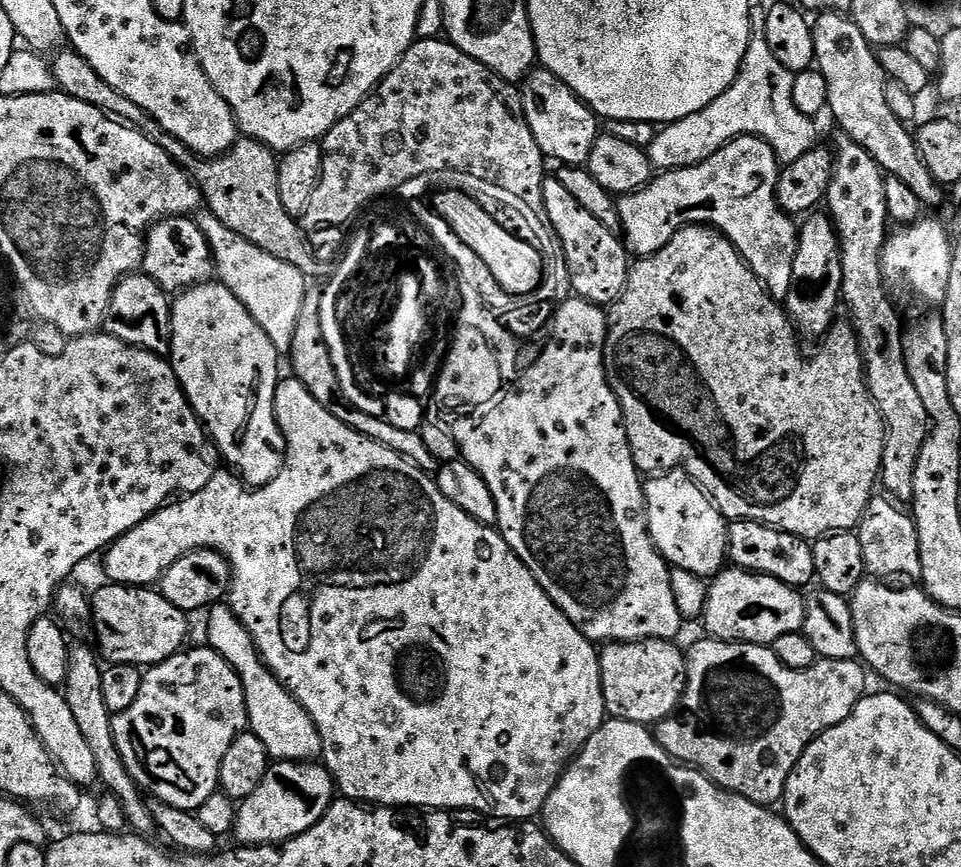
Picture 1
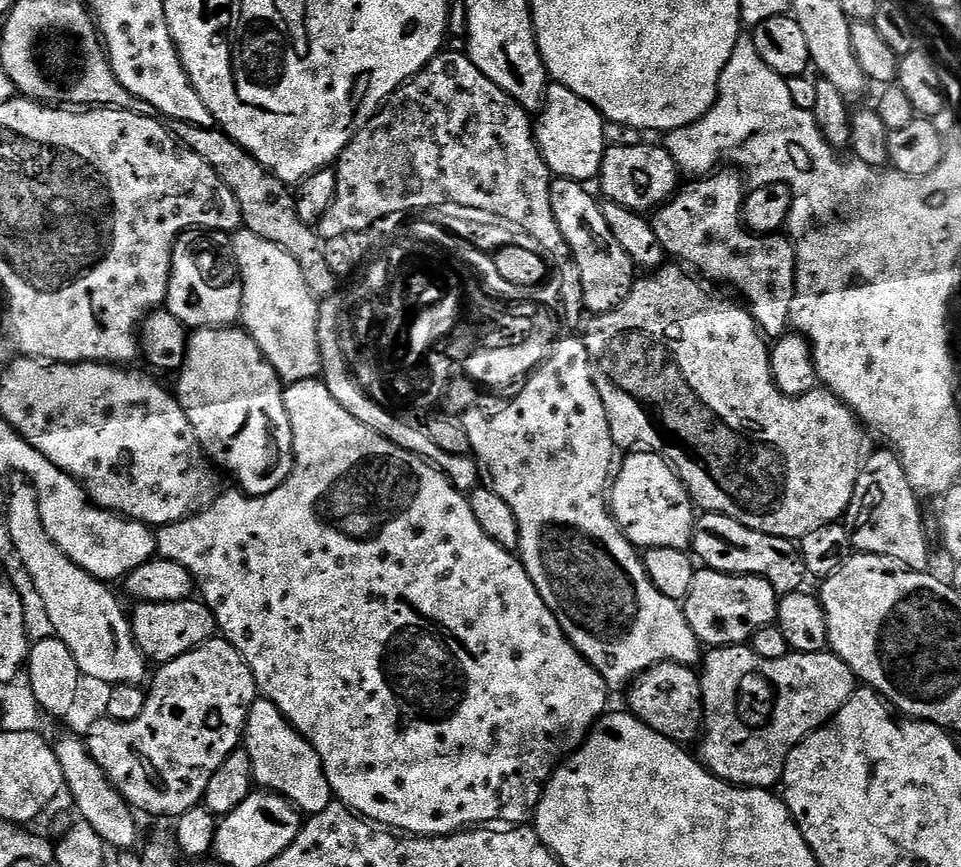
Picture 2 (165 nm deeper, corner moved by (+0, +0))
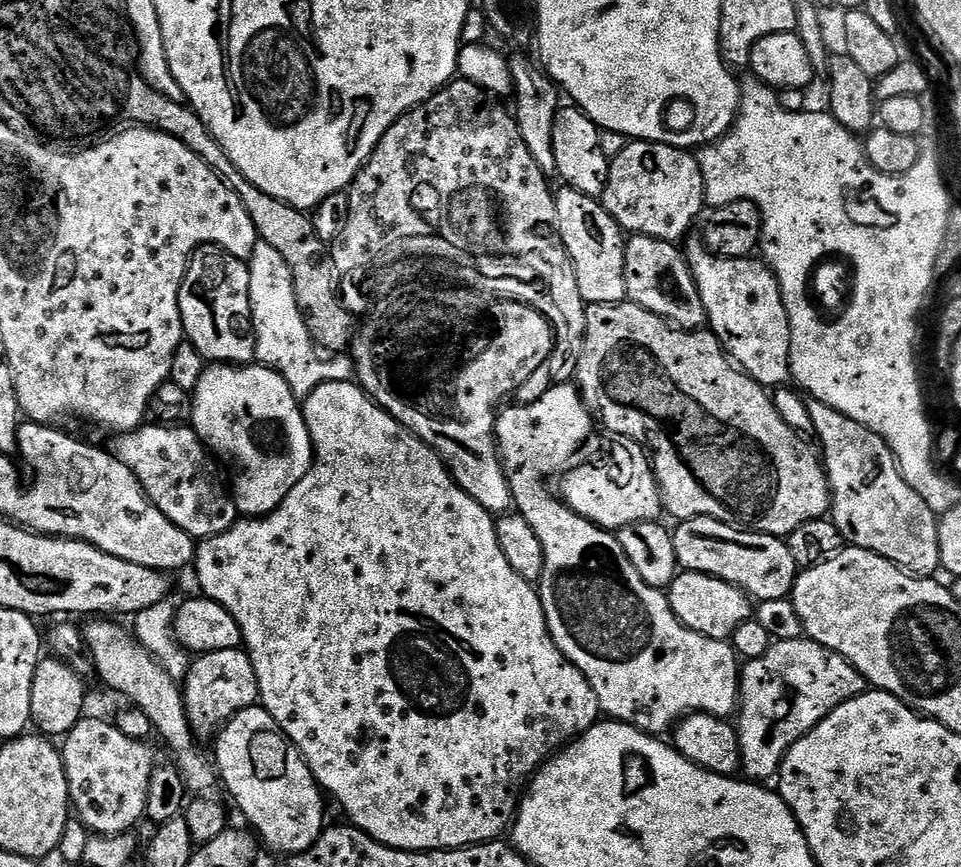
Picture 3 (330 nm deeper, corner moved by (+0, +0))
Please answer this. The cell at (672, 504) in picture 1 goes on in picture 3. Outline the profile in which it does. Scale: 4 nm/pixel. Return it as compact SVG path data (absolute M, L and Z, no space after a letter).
M616 442L613 448L602 449L593 460L569 467L558 480L558 496L564 505L592 524L609 530L643 520L659 521L662 516L660 486L652 473L652 465L647 459L639 460L627 447L631 448L627 443Z

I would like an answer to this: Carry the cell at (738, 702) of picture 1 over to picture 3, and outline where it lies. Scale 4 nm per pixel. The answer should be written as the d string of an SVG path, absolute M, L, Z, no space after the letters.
M801 638L799 640L777 640L773 643L770 650L766 650L766 654L762 654L762 658L757 660L749 660L743 665L740 674L740 698L738 701L738 717L740 721L735 721L734 727L736 736L740 740L740 762L742 772L749 781L752 782L768 782L768 780L777 775L780 771L780 764L784 761L784 755L789 748L794 746L794 742L798 742L808 733L814 726L818 726L818 722L822 722L831 714L839 704L845 704L847 700L852 700L855 696L861 696L866 690L866 681L862 673L853 666L849 660L844 660L837 652L829 652L821 644L815 644L810 639Z

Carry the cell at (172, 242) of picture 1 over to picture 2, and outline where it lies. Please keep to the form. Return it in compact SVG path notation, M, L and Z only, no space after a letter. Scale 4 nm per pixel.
M227 231L181 232L172 251L166 311L174 314L185 329L233 327L240 320L243 285L232 237Z

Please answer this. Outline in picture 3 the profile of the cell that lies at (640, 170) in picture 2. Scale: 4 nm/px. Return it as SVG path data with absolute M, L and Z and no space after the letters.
M648 140L625 144L628 145L617 156L613 155L608 165L608 181L602 197L604 209L620 223L625 233L673 242L683 241L689 235L687 232L691 230L692 223L701 219L706 208L699 159L691 151L669 144L651 144Z

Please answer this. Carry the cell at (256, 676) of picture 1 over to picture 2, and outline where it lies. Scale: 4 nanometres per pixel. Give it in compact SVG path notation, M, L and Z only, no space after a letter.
M258 698L248 712L244 727L243 751L252 763L252 779L261 789L285 796L301 813L316 816L334 802L332 787L324 773L320 755L314 746L274 706L274 702Z

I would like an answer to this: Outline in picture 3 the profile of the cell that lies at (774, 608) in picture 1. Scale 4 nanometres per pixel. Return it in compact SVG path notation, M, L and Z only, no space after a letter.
M681 571L668 585L666 595L674 614L684 623L684 627L711 640L731 641L734 630L754 616L754 604L747 592L730 582L701 572Z

